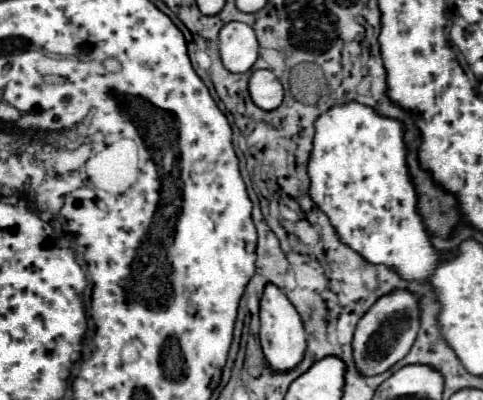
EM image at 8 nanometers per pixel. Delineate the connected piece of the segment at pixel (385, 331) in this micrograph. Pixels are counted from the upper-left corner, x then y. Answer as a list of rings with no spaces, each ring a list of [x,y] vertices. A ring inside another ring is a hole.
[[[394,290],[388,296],[382,296],[358,322],[352,350],[354,362],[362,376],[378,376],[390,370],[398,360],[402,360],[412,348],[418,334],[418,298],[408,290]]]

